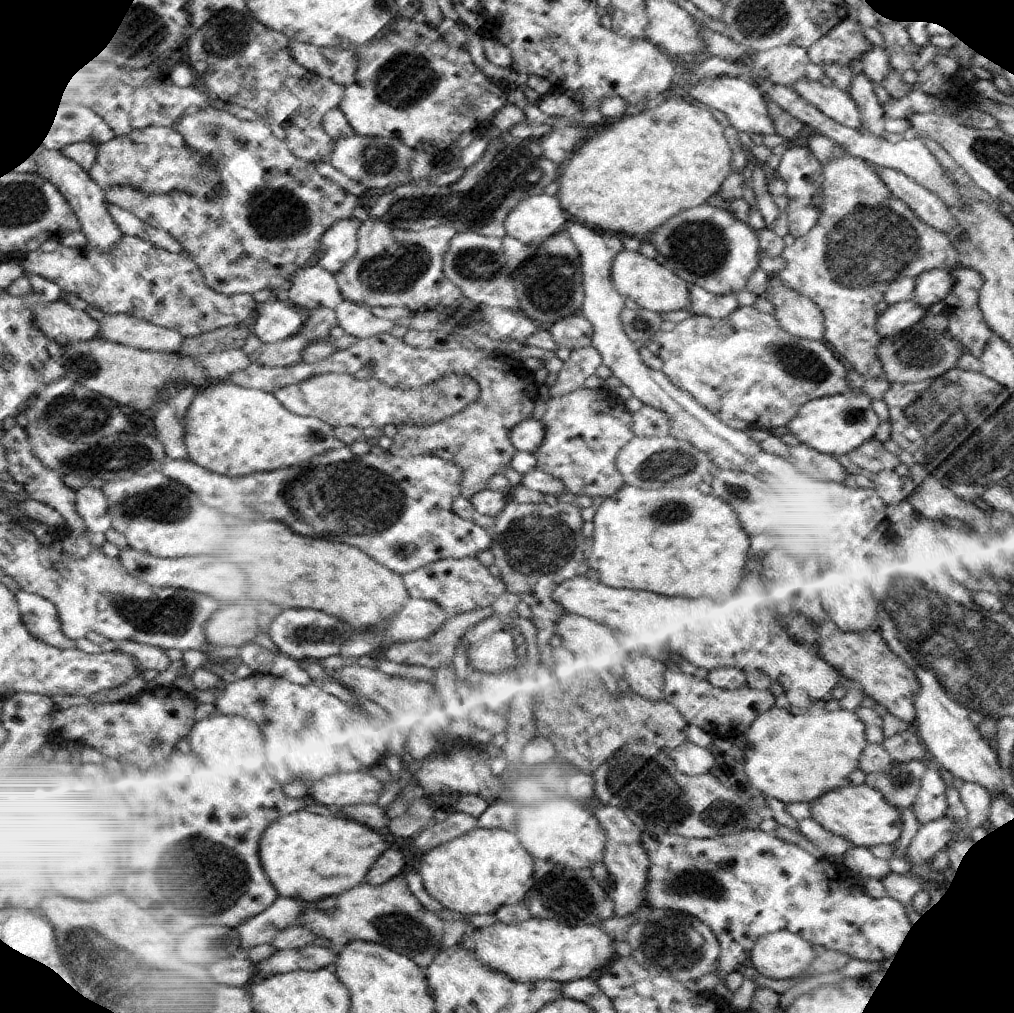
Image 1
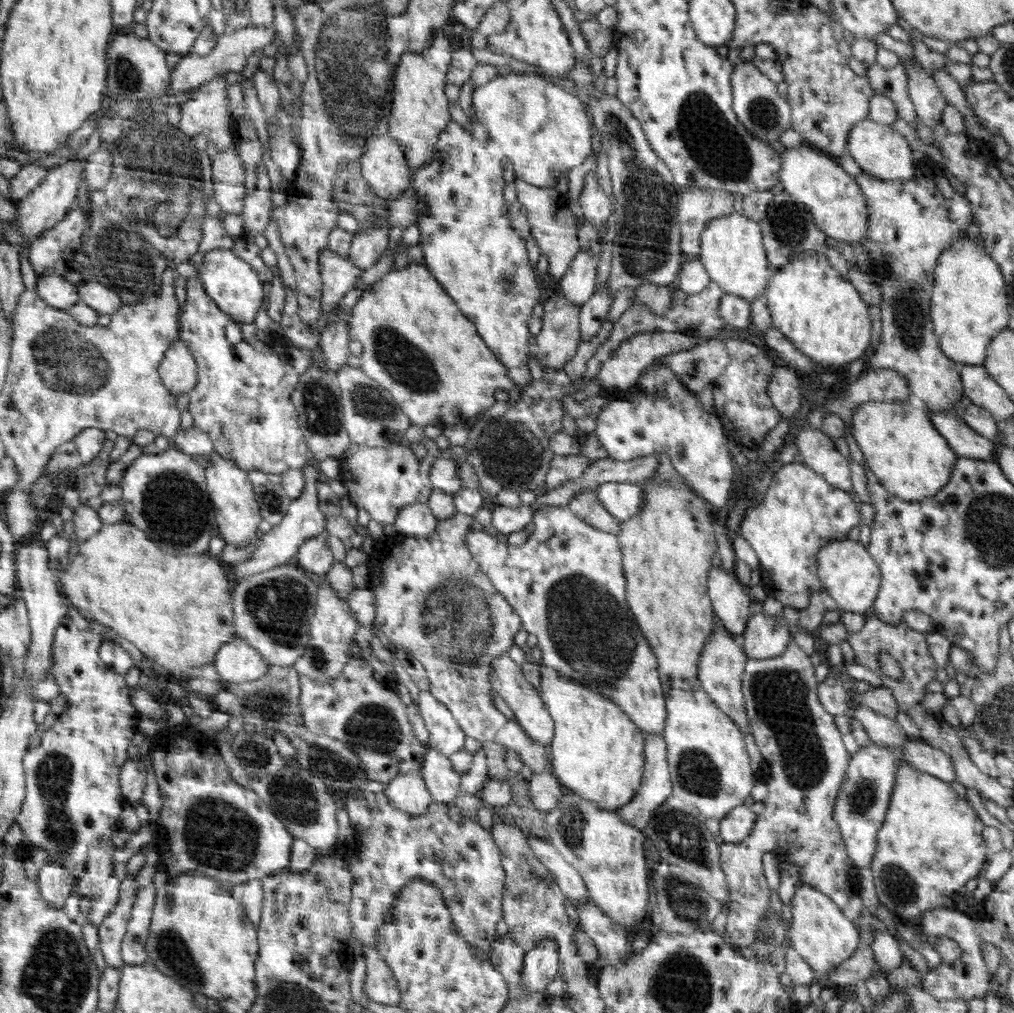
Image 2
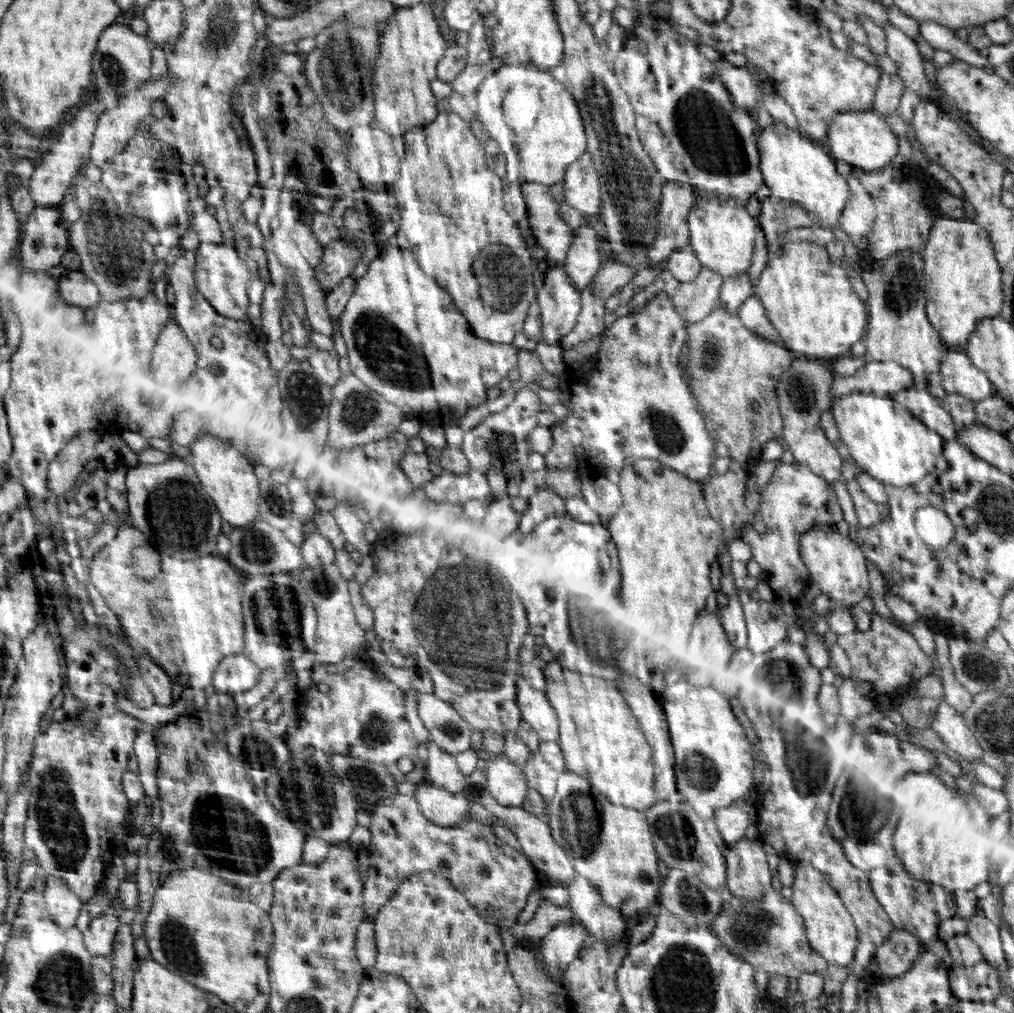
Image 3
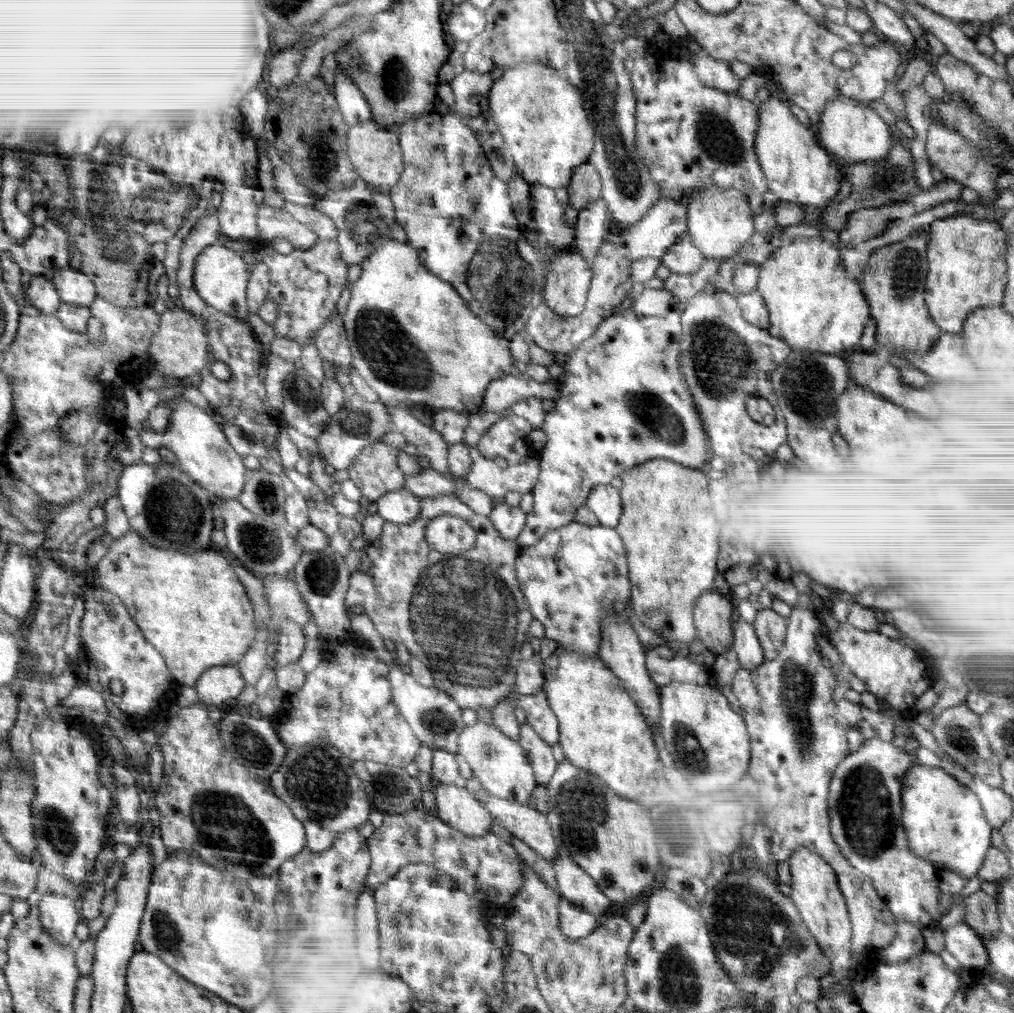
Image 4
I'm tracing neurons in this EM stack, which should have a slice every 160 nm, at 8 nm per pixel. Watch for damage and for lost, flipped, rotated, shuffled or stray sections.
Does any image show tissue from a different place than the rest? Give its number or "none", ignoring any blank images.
none

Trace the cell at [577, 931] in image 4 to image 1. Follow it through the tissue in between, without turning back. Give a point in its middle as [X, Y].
[86, 201]

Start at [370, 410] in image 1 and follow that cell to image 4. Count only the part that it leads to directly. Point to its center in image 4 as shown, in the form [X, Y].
[539, 714]

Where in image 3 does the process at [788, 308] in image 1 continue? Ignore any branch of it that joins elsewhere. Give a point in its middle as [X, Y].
[176, 358]

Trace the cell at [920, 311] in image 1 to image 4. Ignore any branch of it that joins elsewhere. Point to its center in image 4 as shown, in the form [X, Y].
[75, 288]

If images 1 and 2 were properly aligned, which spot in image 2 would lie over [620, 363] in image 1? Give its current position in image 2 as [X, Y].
[317, 497]

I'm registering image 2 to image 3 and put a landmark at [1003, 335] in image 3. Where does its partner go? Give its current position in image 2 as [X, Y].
[1009, 338]

